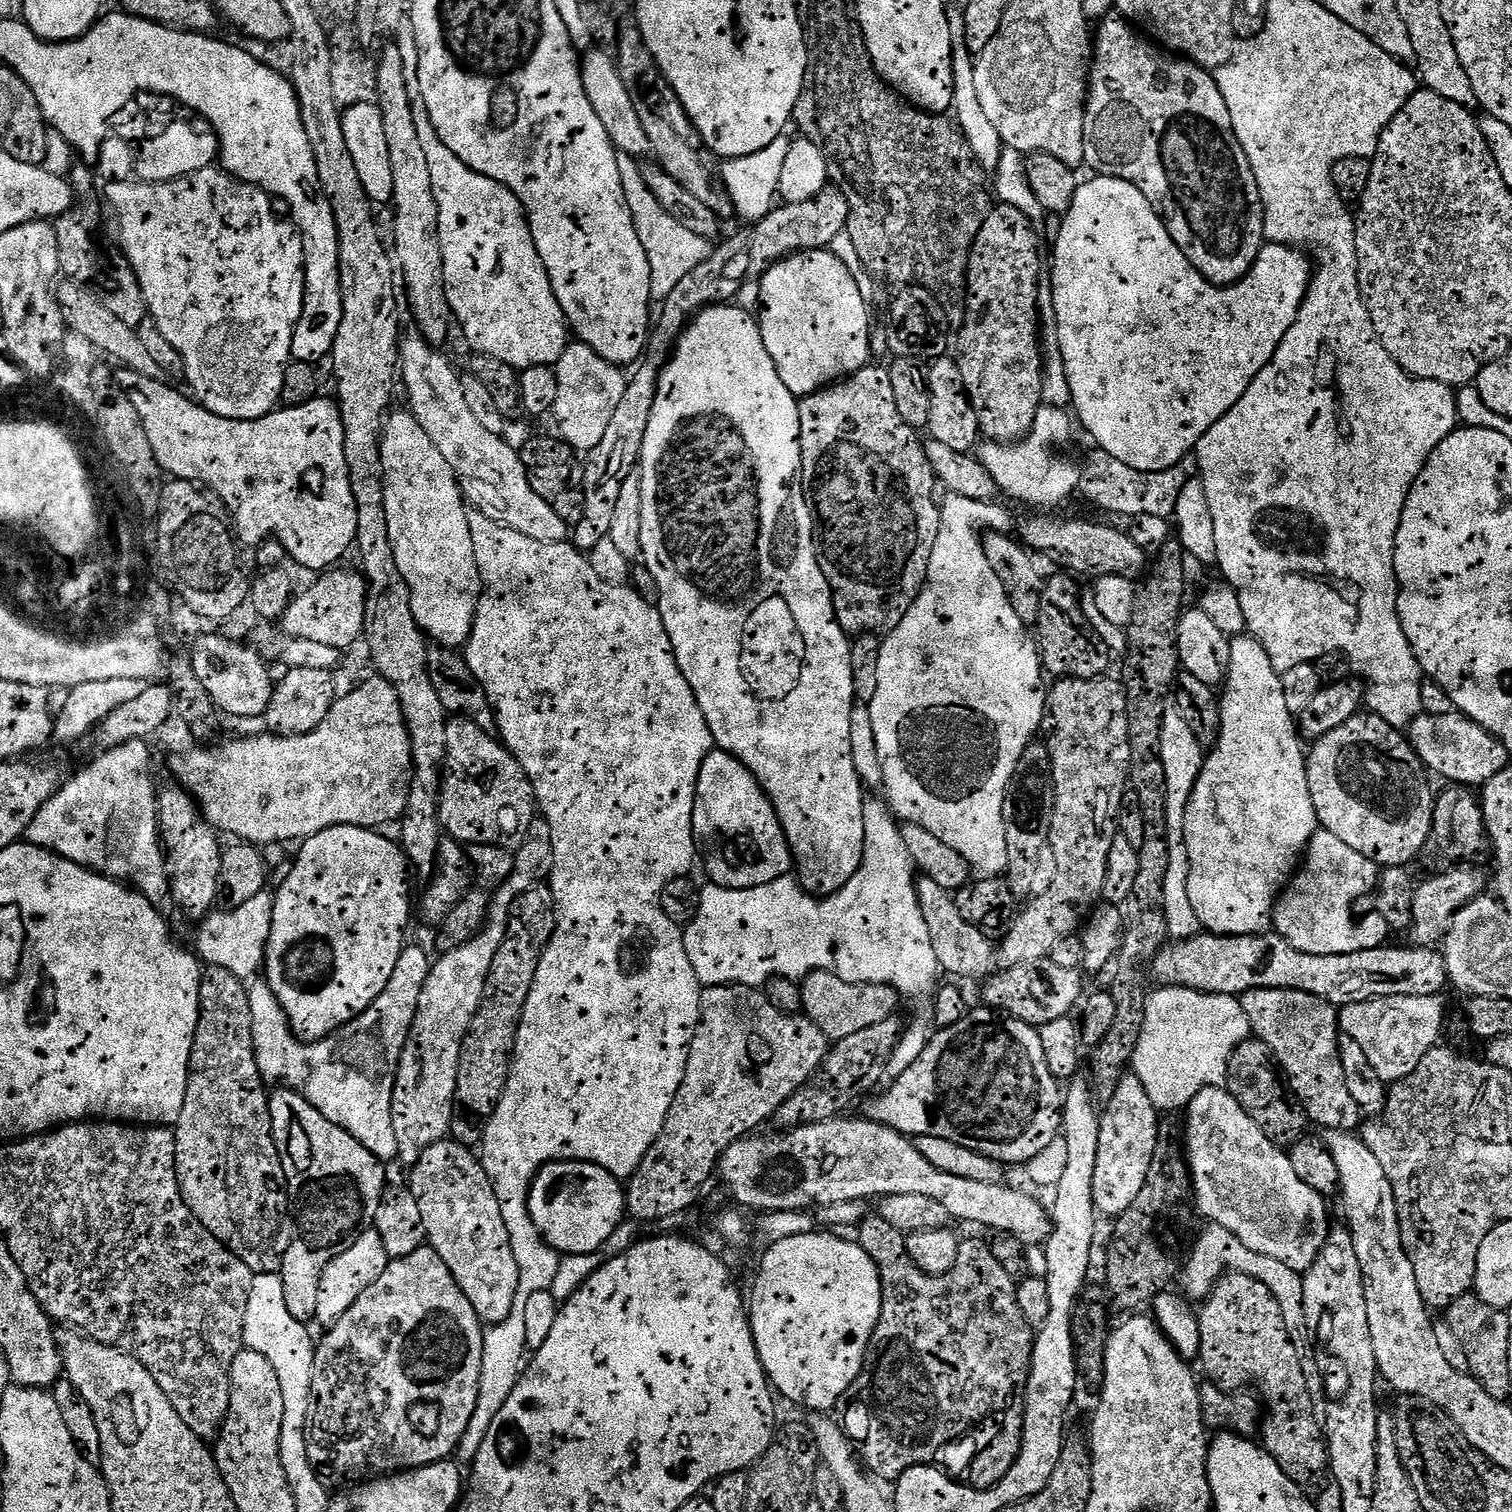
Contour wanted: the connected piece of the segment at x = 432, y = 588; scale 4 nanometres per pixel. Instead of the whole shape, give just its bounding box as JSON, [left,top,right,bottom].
[380,411,485,650]

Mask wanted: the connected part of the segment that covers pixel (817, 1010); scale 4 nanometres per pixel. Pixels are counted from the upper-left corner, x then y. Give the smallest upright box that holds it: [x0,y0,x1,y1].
[800,972,898,1041]

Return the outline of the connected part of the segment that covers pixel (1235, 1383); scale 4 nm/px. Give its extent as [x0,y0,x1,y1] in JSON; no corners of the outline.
[1198,1270,1330,1485]

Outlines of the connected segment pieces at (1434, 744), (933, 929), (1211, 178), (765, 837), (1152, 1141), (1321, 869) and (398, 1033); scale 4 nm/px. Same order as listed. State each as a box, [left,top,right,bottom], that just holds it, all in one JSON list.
[[1410,711,1510,786],[916,875,994,982],[1084,14,1264,286],[692,750,793,888],[1092,1075,1160,1217],[1272,830,1390,954],[247,946,430,1162]]

